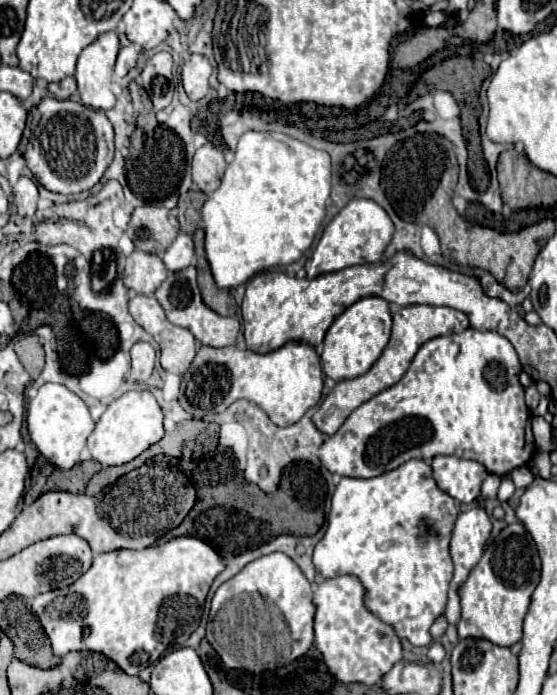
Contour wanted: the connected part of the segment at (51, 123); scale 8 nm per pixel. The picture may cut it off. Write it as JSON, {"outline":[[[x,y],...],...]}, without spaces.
{"outline":[[[46,97],[40,101],[40,105],[34,109],[34,119],[32,119],[32,133],[36,135],[40,143],[40,159],[30,159],[28,167],[34,173],[36,181],[46,187],[48,191],[70,195],[70,193],[80,193],[86,189],[92,189],[104,175],[104,171],[110,167],[112,157],[114,157],[114,129],[108,117],[102,111],[94,111],[84,107],[82,103],[74,103],[70,99],[58,101],[52,97]]]}

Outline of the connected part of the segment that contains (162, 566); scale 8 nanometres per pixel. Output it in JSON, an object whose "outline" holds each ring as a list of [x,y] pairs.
{"outline":[[[181,536],[156,543],[142,551],[118,549],[94,557],[92,567],[68,589],[36,595],[30,603],[44,633],[52,643],[52,653],[64,657],[68,651],[96,651],[116,663],[126,675],[138,675],[142,669],[160,659],[170,645],[184,645],[196,631],[204,599],[214,577],[224,569],[220,555],[196,537]]]}

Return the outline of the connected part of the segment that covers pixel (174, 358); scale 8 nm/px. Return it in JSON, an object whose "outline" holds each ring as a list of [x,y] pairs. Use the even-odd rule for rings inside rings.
{"outline":[[[133,291],[134,297],[130,298],[128,304],[128,311],[132,317],[134,317],[134,321],[140,325],[140,327],[144,327],[152,337],[154,337],[154,341],[158,343],[158,347],[160,347],[160,365],[162,365],[162,369],[164,371],[170,371],[170,373],[176,373],[176,375],[184,375],[186,371],[188,371],[188,367],[190,367],[190,363],[192,363],[192,359],[194,359],[194,355],[196,355],[196,339],[194,339],[194,335],[188,331],[188,329],[184,329],[184,327],[176,327],[176,325],[172,325],[168,319],[166,319],[166,315],[164,315],[164,309],[160,307],[160,303],[156,301],[156,295],[152,293],[152,295],[140,295],[140,293],[136,293]]]}

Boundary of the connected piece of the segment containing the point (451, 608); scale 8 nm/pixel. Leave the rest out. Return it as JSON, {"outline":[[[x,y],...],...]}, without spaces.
{"outline":[[[482,507],[462,511],[454,524],[454,533],[450,541],[450,555],[454,561],[454,579],[448,591],[446,619],[456,623],[460,619],[460,597],[458,589],[466,581],[472,567],[480,561],[484,545],[492,533],[492,521]]]}

